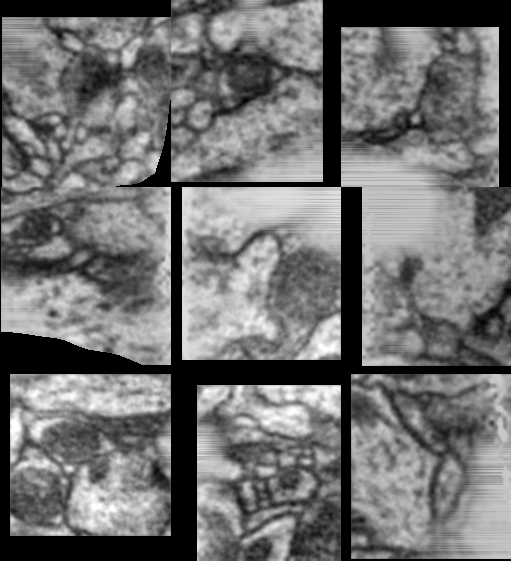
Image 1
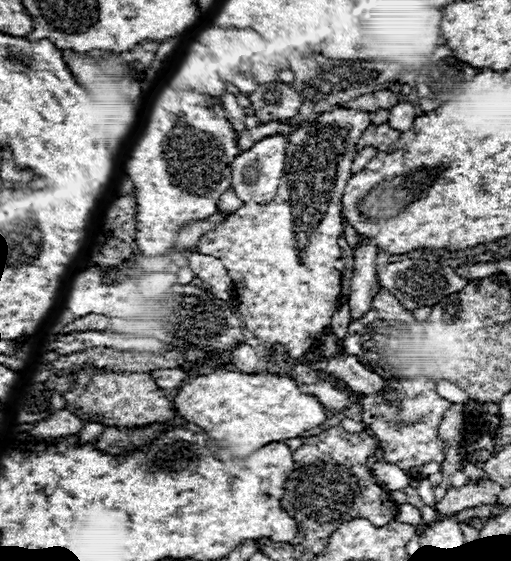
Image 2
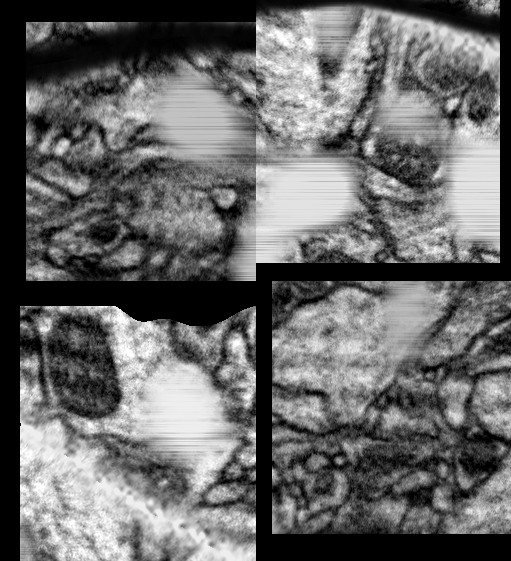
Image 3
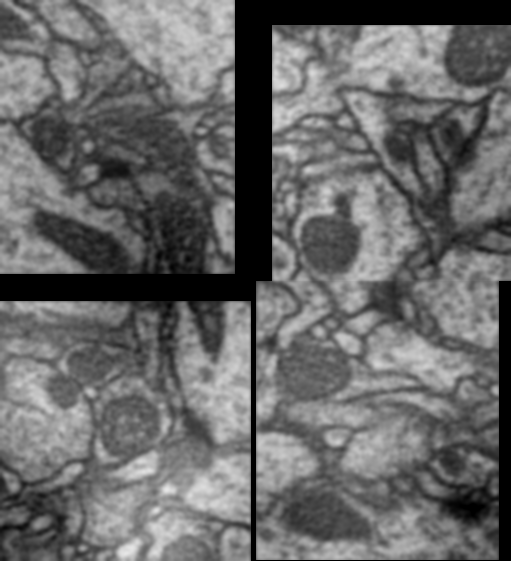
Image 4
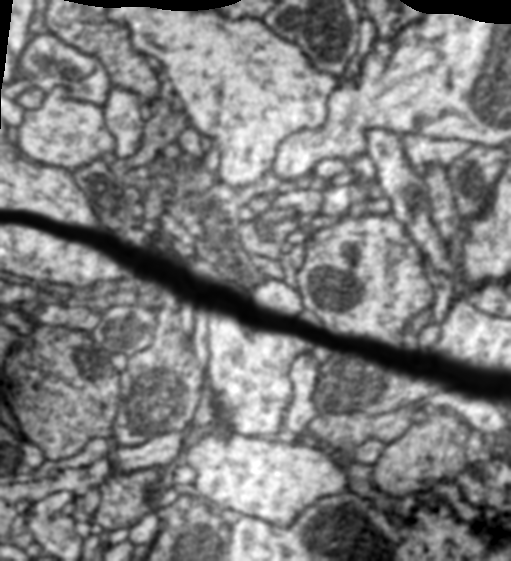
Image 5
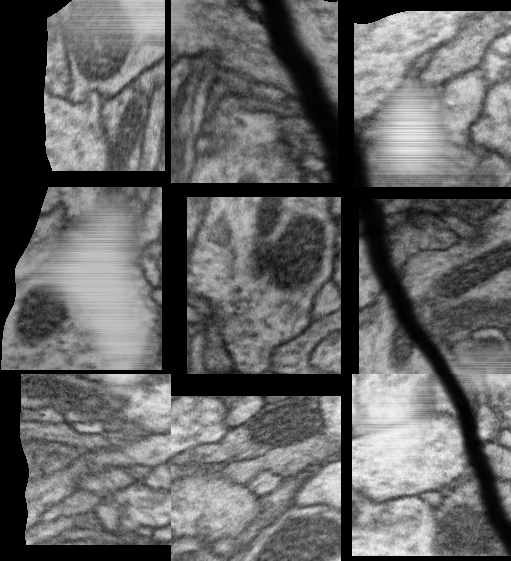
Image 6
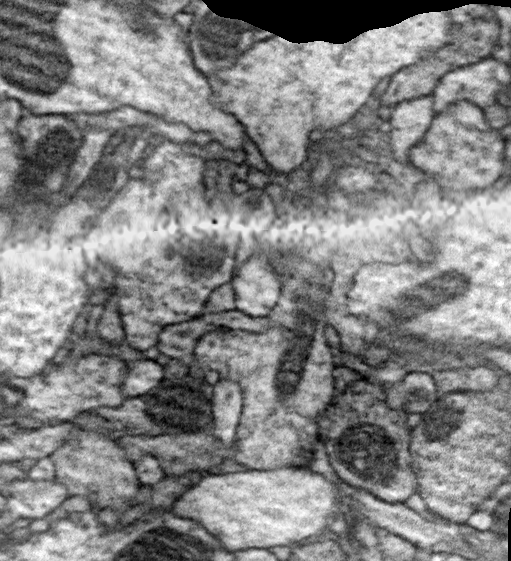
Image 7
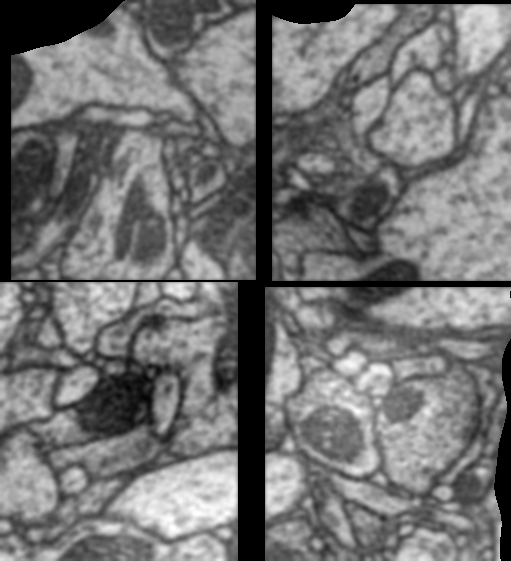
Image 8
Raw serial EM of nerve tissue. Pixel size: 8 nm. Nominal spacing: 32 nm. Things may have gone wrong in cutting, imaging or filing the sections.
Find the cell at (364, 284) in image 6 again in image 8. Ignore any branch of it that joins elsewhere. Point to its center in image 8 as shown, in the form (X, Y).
(202, 274)

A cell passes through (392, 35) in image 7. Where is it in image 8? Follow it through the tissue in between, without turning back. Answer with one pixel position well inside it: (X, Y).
(287, 66)

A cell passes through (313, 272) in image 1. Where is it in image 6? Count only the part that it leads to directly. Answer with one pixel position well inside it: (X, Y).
(471, 520)

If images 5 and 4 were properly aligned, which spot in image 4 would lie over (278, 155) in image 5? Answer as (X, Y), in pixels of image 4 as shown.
(224, 82)

